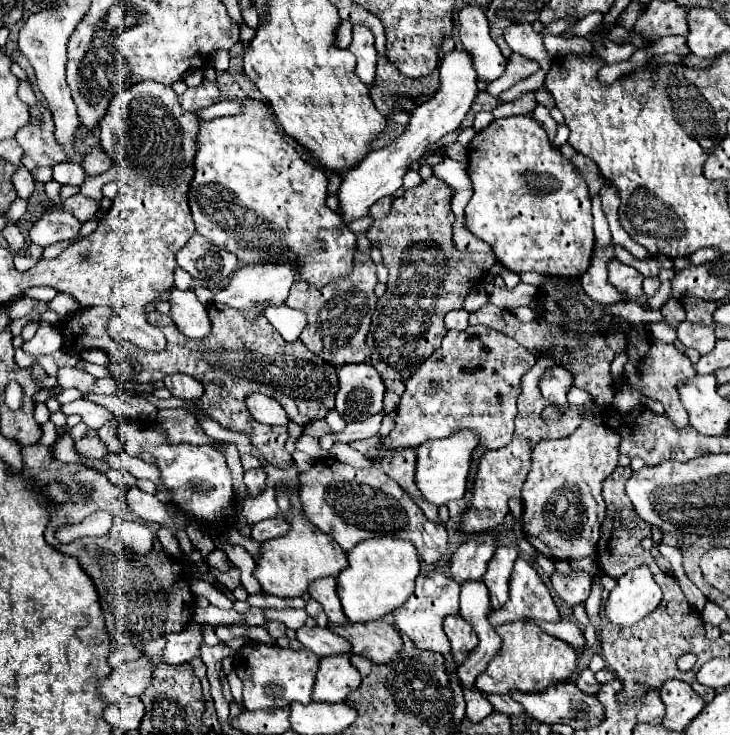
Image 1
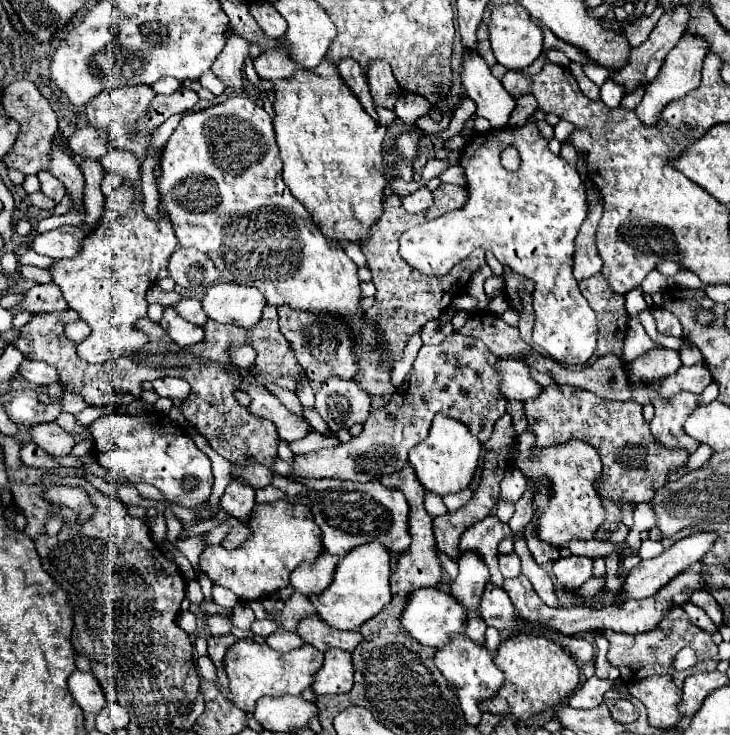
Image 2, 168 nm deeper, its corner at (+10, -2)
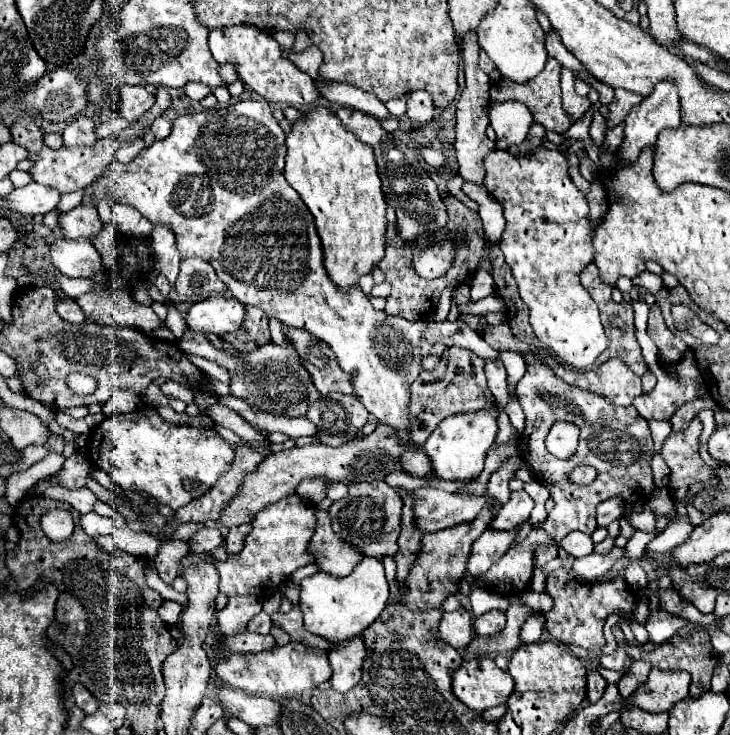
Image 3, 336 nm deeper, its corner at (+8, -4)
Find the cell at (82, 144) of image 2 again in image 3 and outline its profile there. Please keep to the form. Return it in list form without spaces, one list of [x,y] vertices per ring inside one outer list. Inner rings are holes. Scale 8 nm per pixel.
[[[116,117],[106,123],[102,123],[102,125],[98,125],[98,127],[96,127],[96,137],[102,139],[102,137],[108,137],[108,135],[112,135],[112,133],[116,133],[116,131],[120,131],[120,129],[126,129],[129,126],[129,122],[120,117]]]

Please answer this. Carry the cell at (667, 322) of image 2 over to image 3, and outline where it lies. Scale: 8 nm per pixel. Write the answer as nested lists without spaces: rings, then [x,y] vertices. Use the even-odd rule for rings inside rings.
[[[654,305],[650,307],[650,319],[648,319],[648,333],[652,335],[656,347],[658,347],[658,355],[664,361],[680,361],[684,351],[686,351],[686,343],[666,327],[660,307]]]

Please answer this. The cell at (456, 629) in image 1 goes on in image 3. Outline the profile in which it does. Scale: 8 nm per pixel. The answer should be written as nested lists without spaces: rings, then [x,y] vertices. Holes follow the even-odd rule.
[[[490,657],[464,659],[460,667],[452,671],[454,695],[476,715],[505,704],[513,689],[512,677],[498,669]]]

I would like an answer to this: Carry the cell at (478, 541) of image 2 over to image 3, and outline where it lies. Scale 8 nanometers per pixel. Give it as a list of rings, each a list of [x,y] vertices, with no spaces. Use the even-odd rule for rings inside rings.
[[[516,491],[510,495],[510,501],[498,509],[496,517],[492,519],[492,523],[488,527],[496,529],[496,531],[512,531],[512,529],[516,529],[518,523],[522,523],[530,517],[532,507],[534,507],[532,497],[526,491]]]

